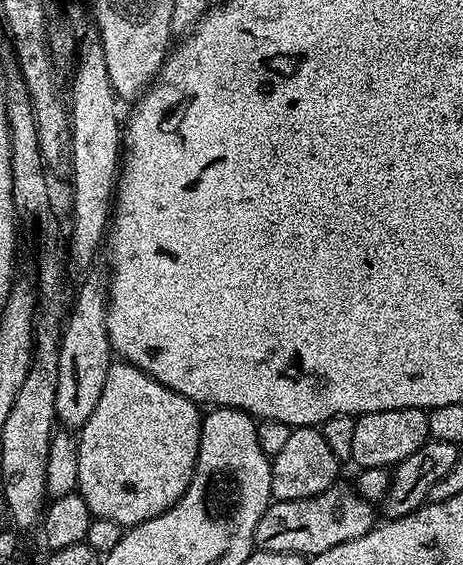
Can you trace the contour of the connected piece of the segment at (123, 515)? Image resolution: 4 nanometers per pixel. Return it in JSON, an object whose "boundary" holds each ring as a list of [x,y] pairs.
{"boundary":[[[113,362],[108,367],[106,374],[106,386],[102,386],[102,398],[98,398],[98,406],[94,406],[94,414],[90,414],[88,421],[78,432],[78,491],[86,502],[86,506],[95,518],[108,518],[110,522],[118,522],[124,529],[130,529],[135,524],[146,522],[166,510],[170,510],[182,498],[182,494],[188,489],[188,483],[192,477],[192,471],[198,458],[200,449],[200,421],[201,409],[190,398],[162,386],[153,376],[148,376],[141,368],[136,368],[130,362]]]}

